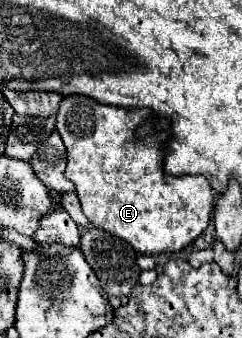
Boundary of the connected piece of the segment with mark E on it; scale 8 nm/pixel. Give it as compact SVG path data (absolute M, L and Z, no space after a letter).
M70 95L64 97L60 103L60 111L56 115L56 129L68 151L66 177L76 185L82 211L90 219L90 223L110 235L128 241L142 255L176 253L190 245L208 227L214 193L208 181L200 175L164 175L162 143L168 139L168 133L154 133L140 141L134 139L136 125L140 125L148 115L150 111L146 109L126 111L120 107L102 105L84 95Z

